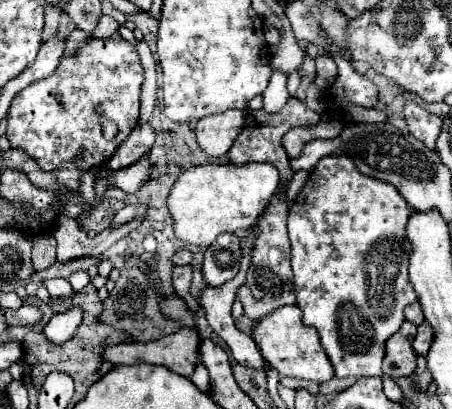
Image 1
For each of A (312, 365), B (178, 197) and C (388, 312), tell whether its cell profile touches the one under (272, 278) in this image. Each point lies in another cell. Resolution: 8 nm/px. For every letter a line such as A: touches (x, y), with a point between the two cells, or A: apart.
A: touches (273, 311)
B: touches (265, 209)
C: touches (290, 256)

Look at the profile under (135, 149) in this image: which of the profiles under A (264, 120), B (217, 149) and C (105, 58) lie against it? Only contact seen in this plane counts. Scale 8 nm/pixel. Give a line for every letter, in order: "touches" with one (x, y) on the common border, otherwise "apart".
A: apart
B: apart
C: touches (121, 143)

